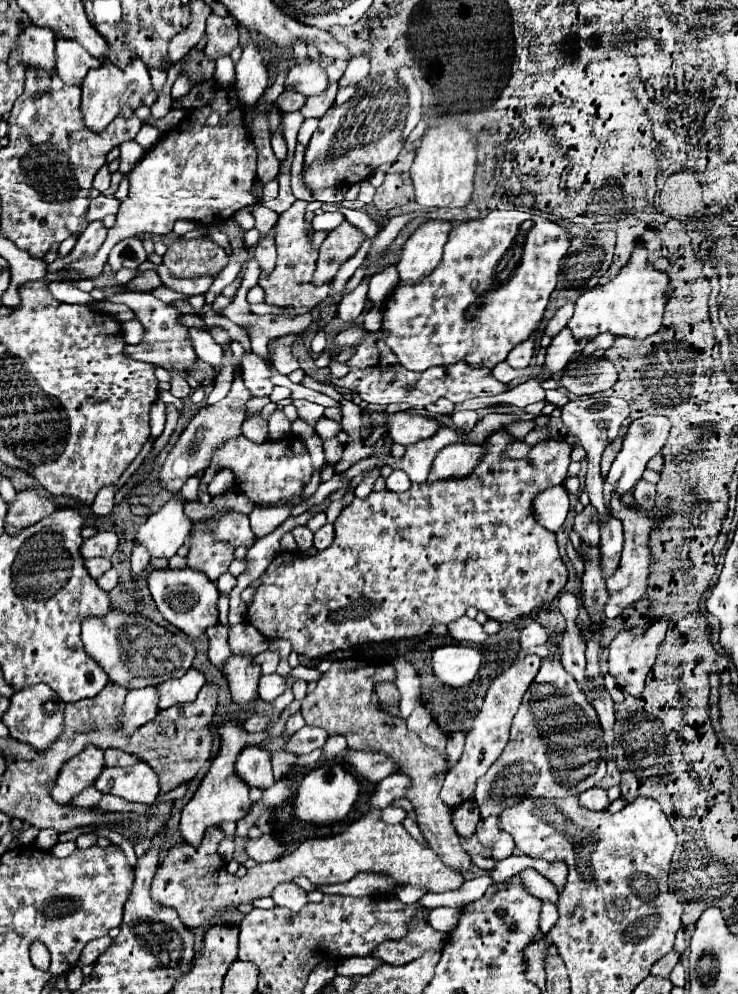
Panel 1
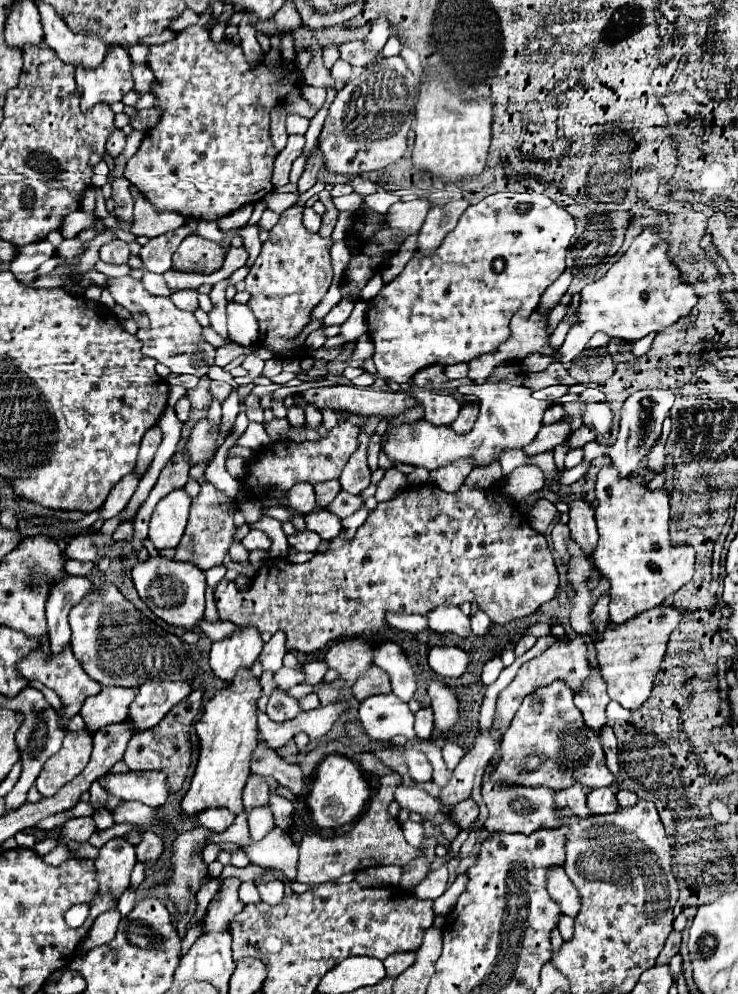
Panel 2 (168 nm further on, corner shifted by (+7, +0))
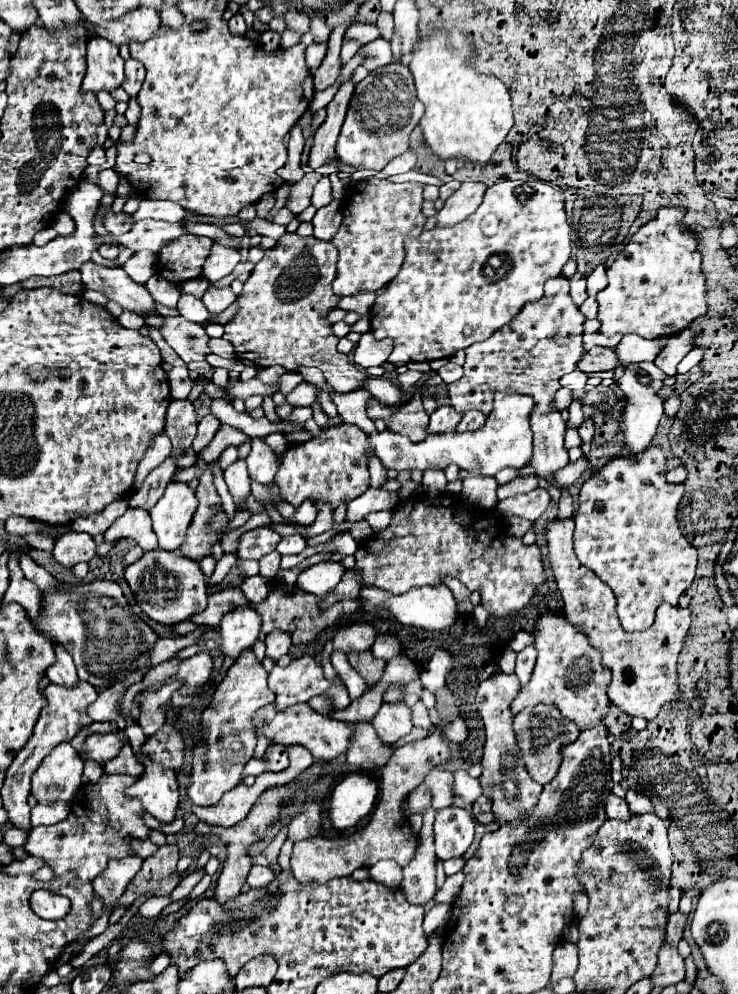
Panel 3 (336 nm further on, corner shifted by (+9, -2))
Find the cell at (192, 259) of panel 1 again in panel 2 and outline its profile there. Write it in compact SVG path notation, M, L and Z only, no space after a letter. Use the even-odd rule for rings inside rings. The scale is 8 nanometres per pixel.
M190 234L182 240L172 258L172 268L180 272L212 274L224 262L224 250L220 244L202 238L200 234Z

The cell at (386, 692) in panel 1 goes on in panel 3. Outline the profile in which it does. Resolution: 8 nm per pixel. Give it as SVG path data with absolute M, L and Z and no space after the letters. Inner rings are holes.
M366 650L366 652L350 652L348 662L352 664L352 668L360 676L364 676L368 680L370 686L382 678L382 672L384 672L384 666L386 666L386 662L374 658L370 650Z

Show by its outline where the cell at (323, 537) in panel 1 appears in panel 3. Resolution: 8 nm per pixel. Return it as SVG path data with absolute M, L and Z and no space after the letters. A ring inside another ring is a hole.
M296 534L296 536L282 538L276 550L278 550L280 554L300 554L304 548L306 548L306 540Z

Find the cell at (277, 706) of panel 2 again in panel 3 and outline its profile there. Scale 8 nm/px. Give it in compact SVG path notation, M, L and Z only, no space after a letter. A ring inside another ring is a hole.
M268 704L254 714L252 726L254 726L254 732L258 736L264 734L268 738L268 742L282 744L282 746L294 746L294 744L304 746L314 754L314 758L320 758L320 760L334 760L334 758L346 754L350 748L350 740L354 736L354 728L350 724L322 716L322 714L314 712L308 704L298 704L298 706L286 708L282 712L274 712L274 704Z

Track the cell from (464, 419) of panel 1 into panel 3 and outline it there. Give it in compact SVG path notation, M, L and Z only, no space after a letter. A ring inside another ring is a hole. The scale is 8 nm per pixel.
M472 410L472 412L464 412L464 418L462 422L458 424L458 432L472 432L472 430L478 430L486 424L486 414L478 412L478 410Z

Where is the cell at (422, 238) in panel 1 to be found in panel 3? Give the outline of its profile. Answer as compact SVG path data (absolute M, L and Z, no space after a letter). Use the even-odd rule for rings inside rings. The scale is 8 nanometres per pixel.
M480 180L462 182L462 186L446 200L444 208L436 214L438 226L450 226L462 222L468 214L472 214L480 204L486 192L486 184Z

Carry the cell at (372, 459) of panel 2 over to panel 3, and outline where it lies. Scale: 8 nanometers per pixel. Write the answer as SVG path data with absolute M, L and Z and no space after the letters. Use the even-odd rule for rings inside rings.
M376 456L370 458L370 486L382 486L386 484L386 468L380 464L380 460Z

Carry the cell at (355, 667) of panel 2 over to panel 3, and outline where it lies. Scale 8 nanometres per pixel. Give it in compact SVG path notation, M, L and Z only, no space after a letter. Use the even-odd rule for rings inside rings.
M358 622L358 624L346 624L342 628L338 628L338 632L334 634L334 648L342 650L342 652L364 652L370 650L372 642L376 638L376 630L366 624L366 622Z

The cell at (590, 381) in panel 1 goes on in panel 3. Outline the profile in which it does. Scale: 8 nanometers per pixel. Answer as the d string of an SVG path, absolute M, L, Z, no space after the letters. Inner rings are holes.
M594 346L584 354L584 358L578 362L578 368L584 372L606 372L618 366L616 352L604 346Z

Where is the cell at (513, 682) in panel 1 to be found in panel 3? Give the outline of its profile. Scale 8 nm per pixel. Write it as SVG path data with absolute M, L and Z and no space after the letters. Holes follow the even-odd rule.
M546 612L538 618L532 636L532 644L538 652L536 668L528 686L524 686L520 696L512 702L512 712L520 712L536 704L548 704L556 706L566 720L578 726L580 732L600 724L612 704L608 698L608 684L612 674L602 664L602 654L590 644L588 636L578 626L554 612Z

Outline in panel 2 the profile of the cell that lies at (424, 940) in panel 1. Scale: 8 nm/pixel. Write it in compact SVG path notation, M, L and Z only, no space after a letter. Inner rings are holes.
M416 950L414 952L394 952L384 960L386 976L396 978L400 972L404 972L412 962L416 960Z

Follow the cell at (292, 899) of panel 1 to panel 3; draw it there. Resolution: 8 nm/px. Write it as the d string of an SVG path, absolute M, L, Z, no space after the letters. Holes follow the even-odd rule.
M252 866L248 872L248 884L252 888L264 888L272 882L272 878L274 878L274 872L264 866Z

